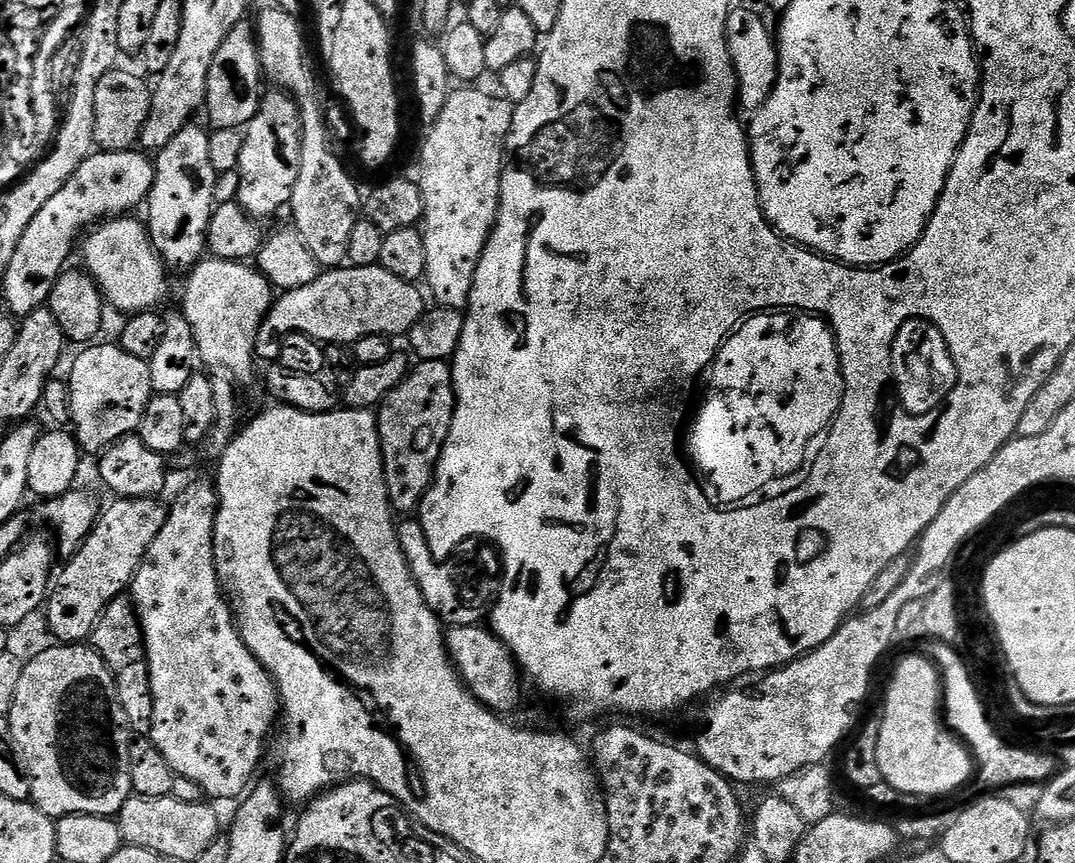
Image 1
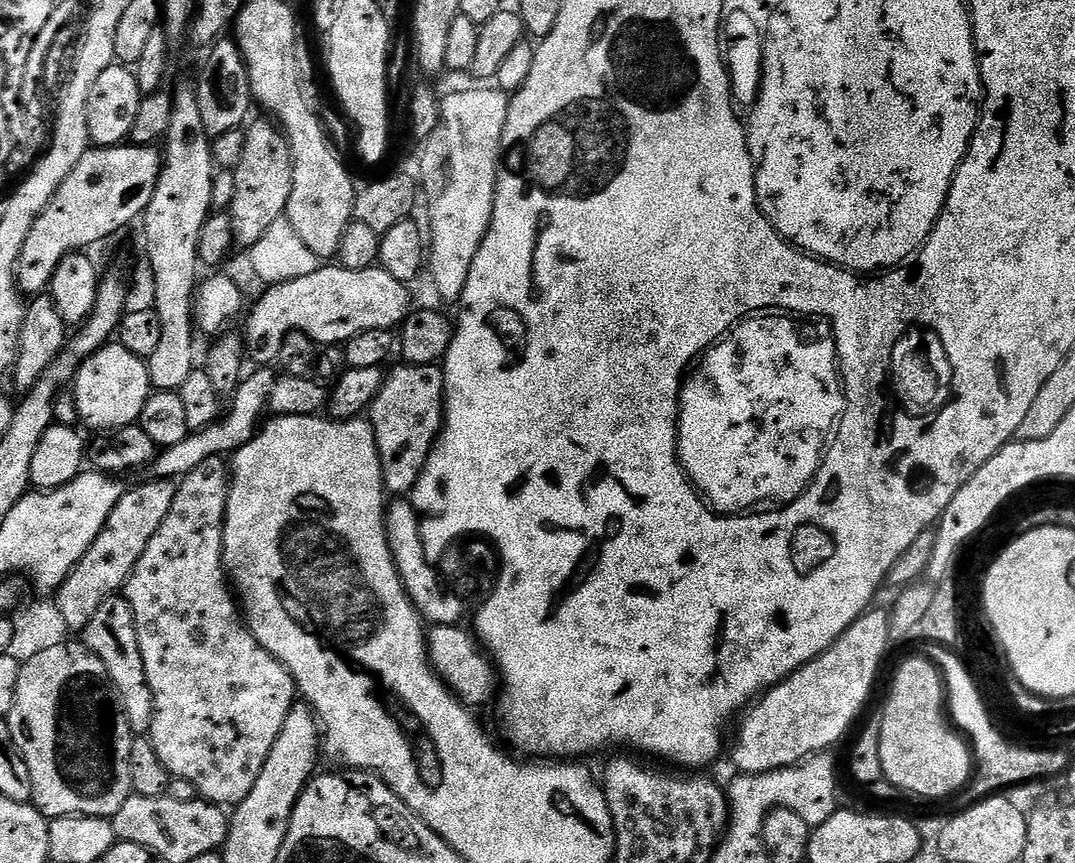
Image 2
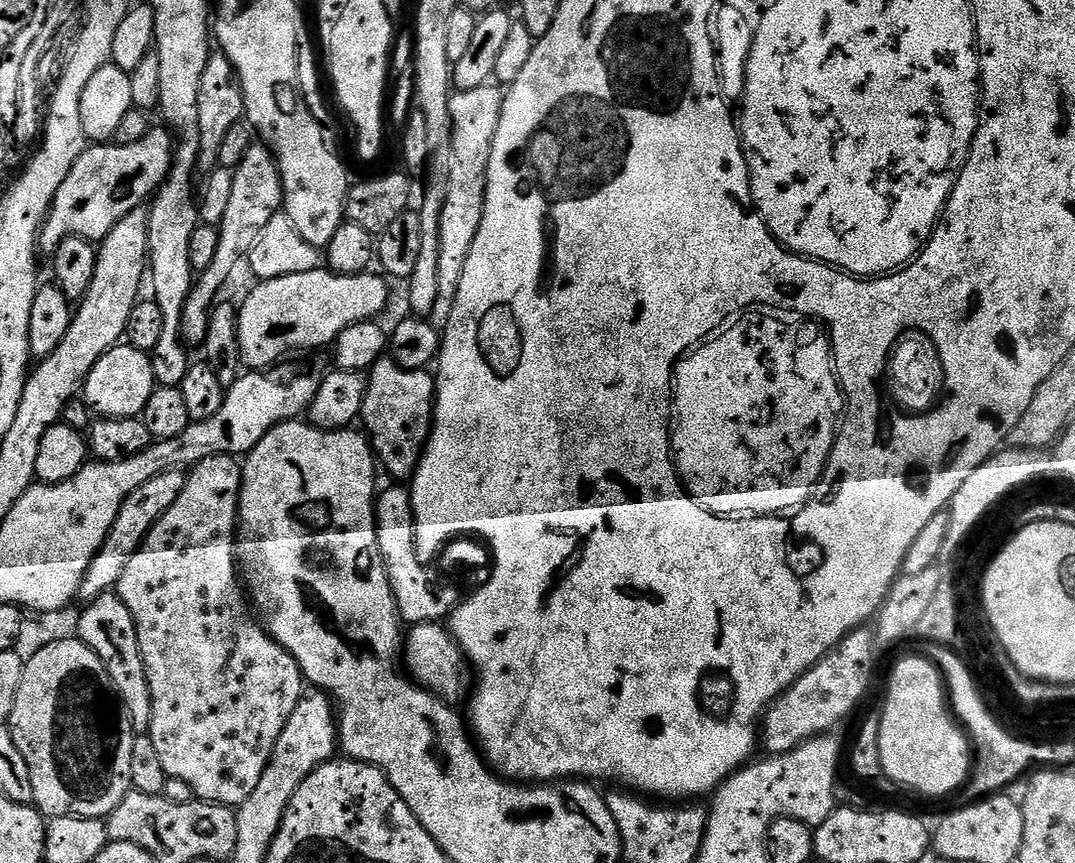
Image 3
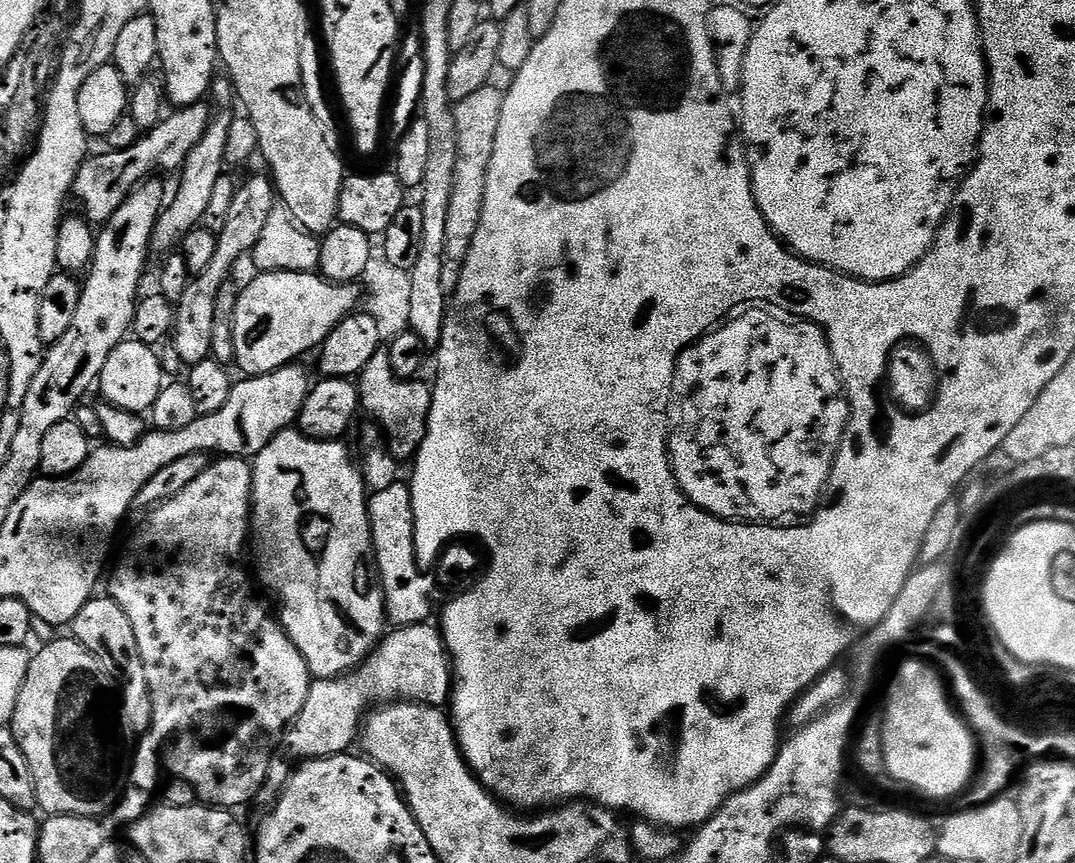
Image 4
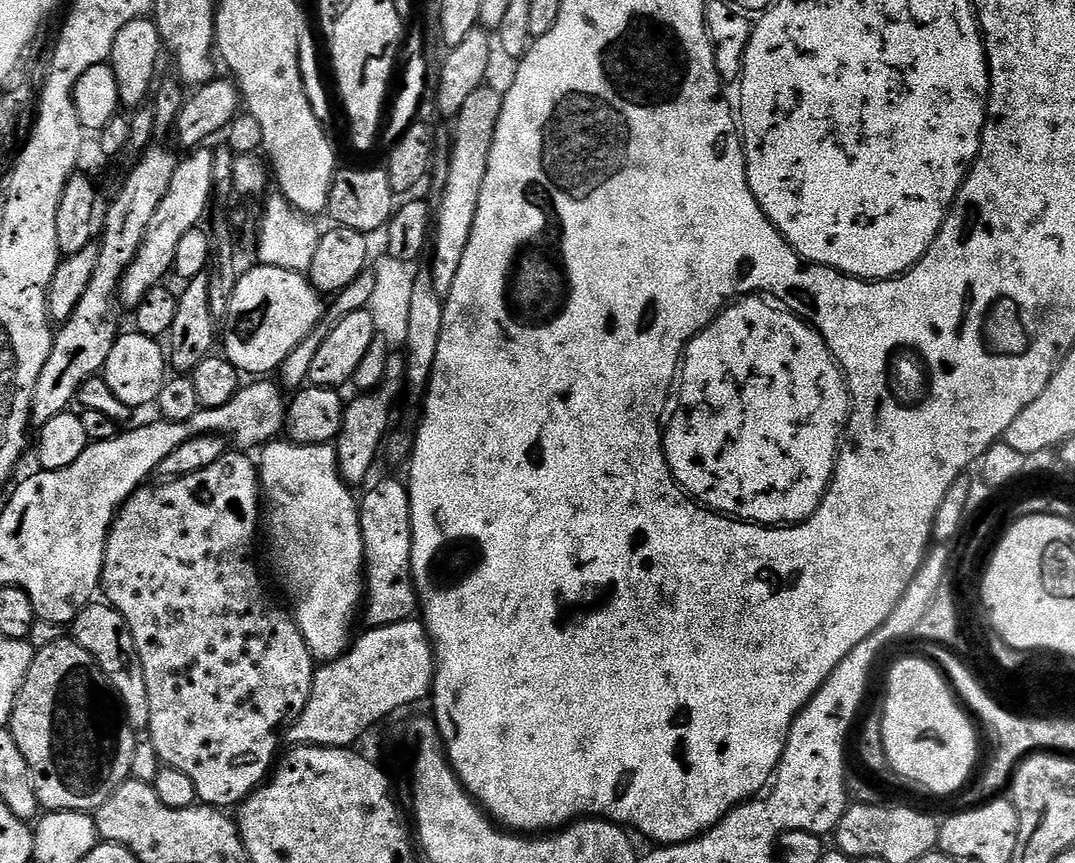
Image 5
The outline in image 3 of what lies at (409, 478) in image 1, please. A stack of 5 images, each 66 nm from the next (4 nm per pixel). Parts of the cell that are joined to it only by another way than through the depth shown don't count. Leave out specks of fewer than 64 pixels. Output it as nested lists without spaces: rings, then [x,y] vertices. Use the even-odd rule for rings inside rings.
[[[391,355],[381,356],[379,362],[369,368],[368,385],[362,402],[359,419],[379,467],[393,476],[393,481],[404,482],[415,473],[424,457],[428,435],[432,432],[432,416],[436,412],[435,383],[416,384],[422,378],[420,372],[411,372],[392,361]]]

